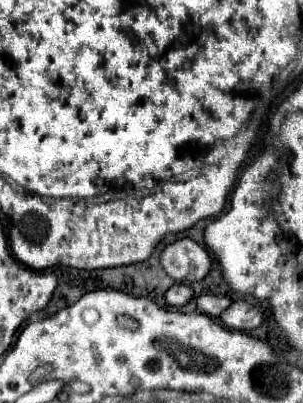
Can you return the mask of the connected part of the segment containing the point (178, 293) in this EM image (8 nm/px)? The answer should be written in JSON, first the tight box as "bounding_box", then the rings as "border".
{"bounding_box":[166,285,194,307],"border":[[[172,285],[166,291],[166,303],[172,307],[182,307],[192,299],[192,295],[194,295],[194,291],[188,285]]]}

